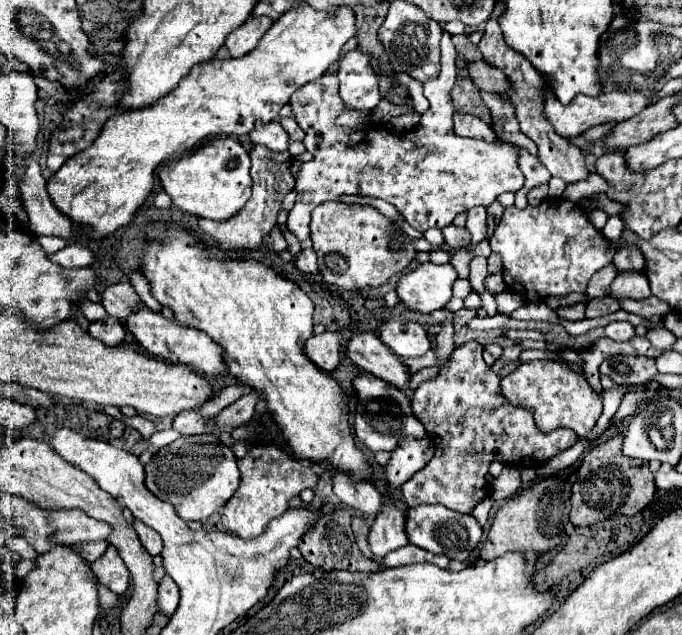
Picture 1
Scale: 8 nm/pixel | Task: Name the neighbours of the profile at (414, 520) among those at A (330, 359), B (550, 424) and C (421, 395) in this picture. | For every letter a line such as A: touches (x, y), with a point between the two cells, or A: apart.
A: apart
B: apart
C: touches (441, 504)

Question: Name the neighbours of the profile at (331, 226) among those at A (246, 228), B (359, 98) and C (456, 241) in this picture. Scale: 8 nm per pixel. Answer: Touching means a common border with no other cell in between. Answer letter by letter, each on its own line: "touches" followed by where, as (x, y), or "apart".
A: apart
B: apart
C: apart

